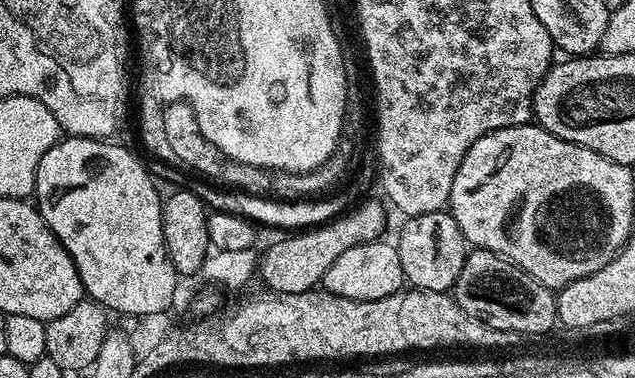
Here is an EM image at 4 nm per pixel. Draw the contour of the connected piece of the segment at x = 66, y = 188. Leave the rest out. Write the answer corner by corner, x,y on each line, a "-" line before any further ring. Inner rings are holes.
75,135
73,137
62,137
59,138
59,141
56,145
52,145
52,149
48,149
48,153
44,153
44,157
40,157
40,165
36,169
36,181
34,182
34,193
33,198
36,200
36,206
38,212
42,214
44,217
44,221
48,225
48,229
52,229
52,233
55,237
60,241
60,245
64,245
64,249
69,253
72,257
72,261
76,265
76,269
80,273
80,281
82,282
83,292
89,298
93,299
94,302
98,303
101,307
105,307
107,312
114,313
114,311
118,311
117,314
119,316
126,315
136,315
139,317
145,317
145,315
158,315
161,311
166,311
170,307
170,302
174,299
174,290
178,287
178,282
180,282
180,276
177,271
175,271
174,266
172,265
172,261
168,257
168,253
166,252
166,246
164,245
164,229
162,228
162,204
164,202
163,196
160,194
158,196
158,187
154,184
154,179
152,176
146,172
146,167
141,163
140,160
137,159
136,156
133,155
132,152
129,151
126,147
121,147
118,143
110,143
114,141
107,141
106,139
95,139
93,137
87,137
84,135

